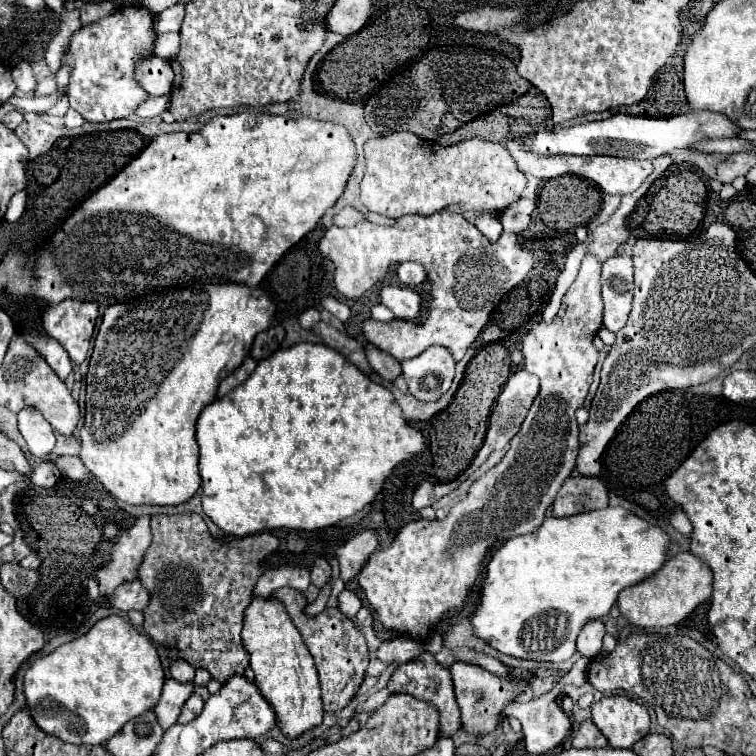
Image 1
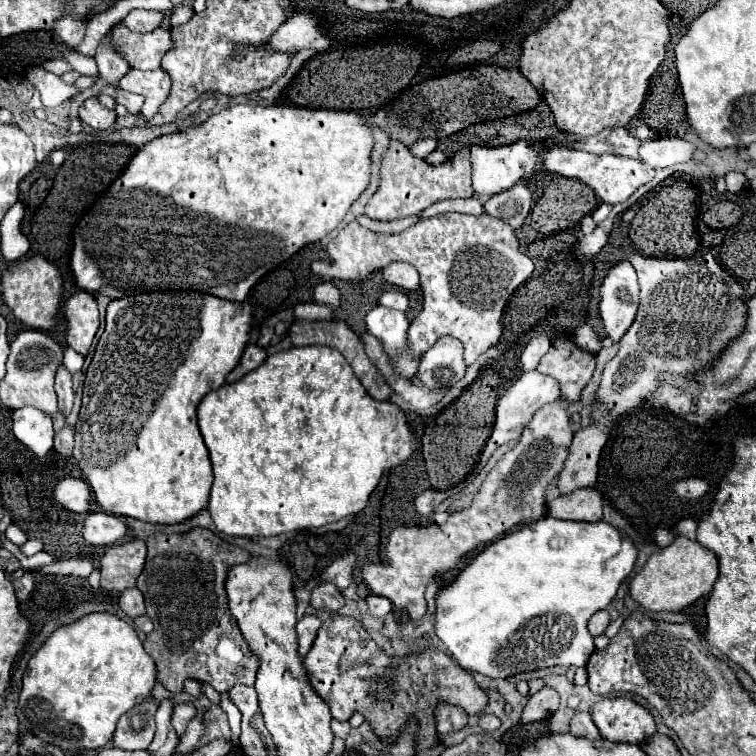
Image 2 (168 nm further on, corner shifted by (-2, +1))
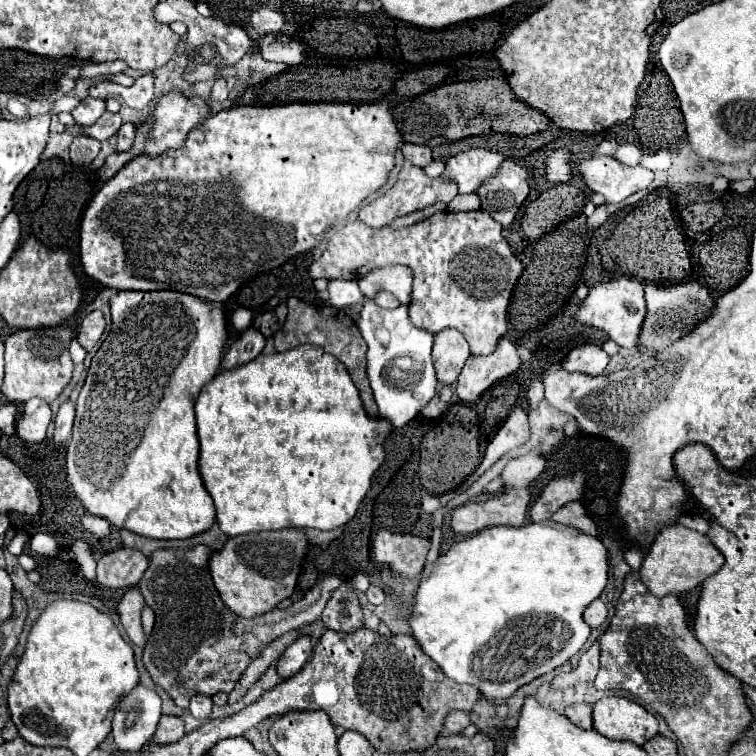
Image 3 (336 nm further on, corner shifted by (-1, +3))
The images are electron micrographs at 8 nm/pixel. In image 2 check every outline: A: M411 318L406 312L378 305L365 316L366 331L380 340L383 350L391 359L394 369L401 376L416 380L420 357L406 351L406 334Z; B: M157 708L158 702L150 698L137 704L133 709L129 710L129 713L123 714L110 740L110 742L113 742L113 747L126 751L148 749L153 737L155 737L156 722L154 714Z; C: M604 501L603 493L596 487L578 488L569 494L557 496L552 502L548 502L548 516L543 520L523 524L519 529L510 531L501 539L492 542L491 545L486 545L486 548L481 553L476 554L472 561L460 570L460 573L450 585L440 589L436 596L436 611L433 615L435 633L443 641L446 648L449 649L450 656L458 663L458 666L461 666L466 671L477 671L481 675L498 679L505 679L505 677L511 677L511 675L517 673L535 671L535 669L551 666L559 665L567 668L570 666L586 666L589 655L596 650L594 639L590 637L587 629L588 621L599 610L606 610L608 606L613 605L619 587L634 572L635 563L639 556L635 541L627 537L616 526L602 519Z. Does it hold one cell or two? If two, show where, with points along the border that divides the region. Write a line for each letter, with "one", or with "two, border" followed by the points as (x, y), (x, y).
A: one
B: one
C: two, border (548, 515), (550, 514), (561, 519), (582, 521), (602, 519)

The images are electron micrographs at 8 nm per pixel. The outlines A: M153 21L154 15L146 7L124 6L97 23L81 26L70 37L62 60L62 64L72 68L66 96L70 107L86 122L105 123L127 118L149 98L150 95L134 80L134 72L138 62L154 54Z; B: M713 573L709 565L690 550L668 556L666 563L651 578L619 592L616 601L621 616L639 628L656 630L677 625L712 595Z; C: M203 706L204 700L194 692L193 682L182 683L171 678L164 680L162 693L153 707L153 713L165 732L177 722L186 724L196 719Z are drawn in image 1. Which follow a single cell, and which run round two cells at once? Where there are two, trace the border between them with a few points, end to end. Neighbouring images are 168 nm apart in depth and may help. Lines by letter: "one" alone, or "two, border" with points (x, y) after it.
A: one
B: one
C: two, border (194, 692), (183, 703), (178, 714), (178, 721)

